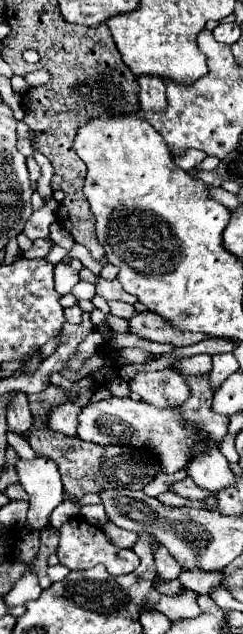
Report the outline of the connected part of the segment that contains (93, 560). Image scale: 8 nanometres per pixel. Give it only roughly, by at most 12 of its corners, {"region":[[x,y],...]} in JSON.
{"region":[[83,517],[63,523],[57,557],[71,571],[103,563],[111,575],[139,567]]}

